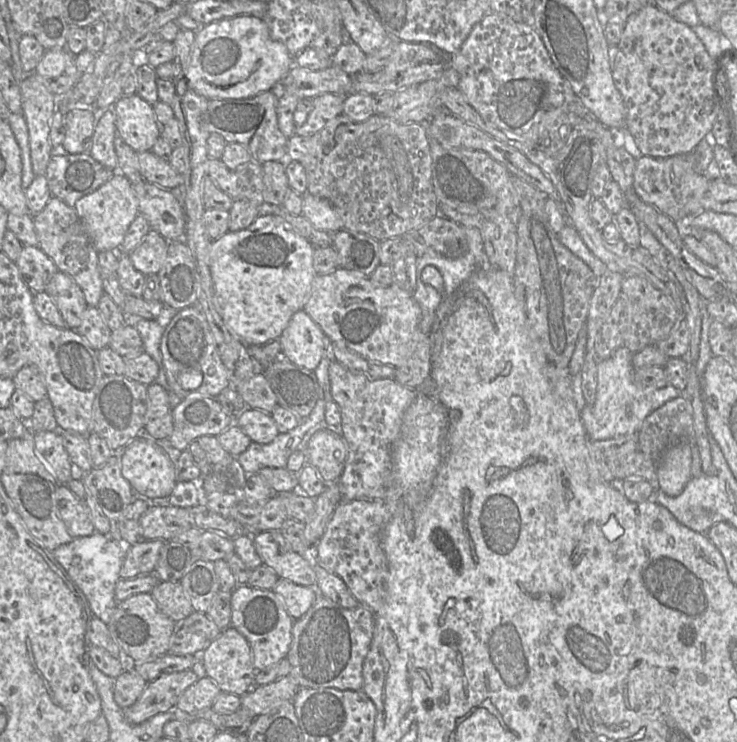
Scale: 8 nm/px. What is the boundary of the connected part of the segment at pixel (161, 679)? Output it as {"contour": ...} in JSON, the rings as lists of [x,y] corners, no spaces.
{"contour":[[[193,670],[163,674],[148,682],[137,701],[125,710],[126,720],[137,725],[174,709],[182,693],[199,678]]]}

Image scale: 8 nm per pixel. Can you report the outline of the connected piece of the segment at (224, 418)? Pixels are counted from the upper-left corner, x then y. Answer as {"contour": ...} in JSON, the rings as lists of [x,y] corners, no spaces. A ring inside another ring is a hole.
{"contour":[[[191,393],[172,409],[173,432],[167,439],[170,445],[178,451],[187,450],[190,443],[201,436],[218,436],[228,427],[234,424],[234,418],[230,416],[221,404],[213,397],[207,397],[201,393]]]}

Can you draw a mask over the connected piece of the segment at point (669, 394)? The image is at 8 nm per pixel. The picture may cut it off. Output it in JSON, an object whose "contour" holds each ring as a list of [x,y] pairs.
{"contour":[[[620,349],[608,359],[600,362],[597,367],[597,388],[596,396],[592,405],[585,405],[581,410],[581,419],[584,424],[587,436],[590,440],[610,440],[622,437],[627,434],[636,434],[643,421],[656,409],[666,402],[682,395],[682,391],[667,384],[664,387],[639,387],[632,380],[635,368],[632,365],[632,357],[635,352],[627,349]]]}

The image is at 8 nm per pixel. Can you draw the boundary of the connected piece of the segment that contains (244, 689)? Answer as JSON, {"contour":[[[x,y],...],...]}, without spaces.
{"contour":[[[233,627],[222,630],[221,634],[209,642],[200,654],[206,676],[214,680],[223,693],[243,696],[255,686],[258,671],[253,664],[253,653],[246,638]]]}

